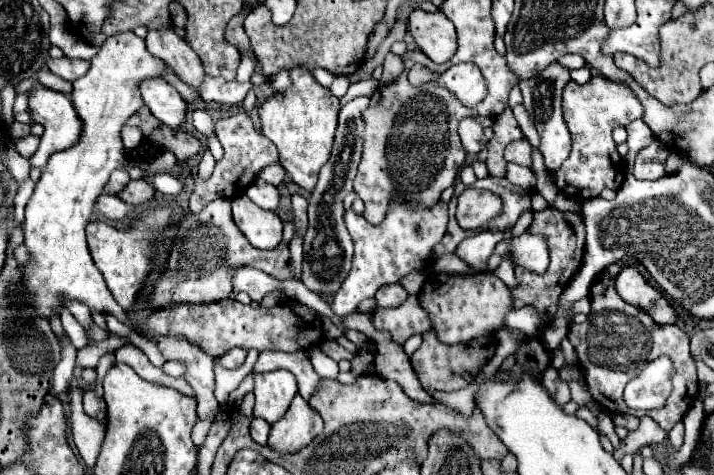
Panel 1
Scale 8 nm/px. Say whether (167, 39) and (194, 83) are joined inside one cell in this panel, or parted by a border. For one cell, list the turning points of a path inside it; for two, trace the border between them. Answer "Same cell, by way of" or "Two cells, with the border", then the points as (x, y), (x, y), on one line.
Same cell, by way of (180, 61)

